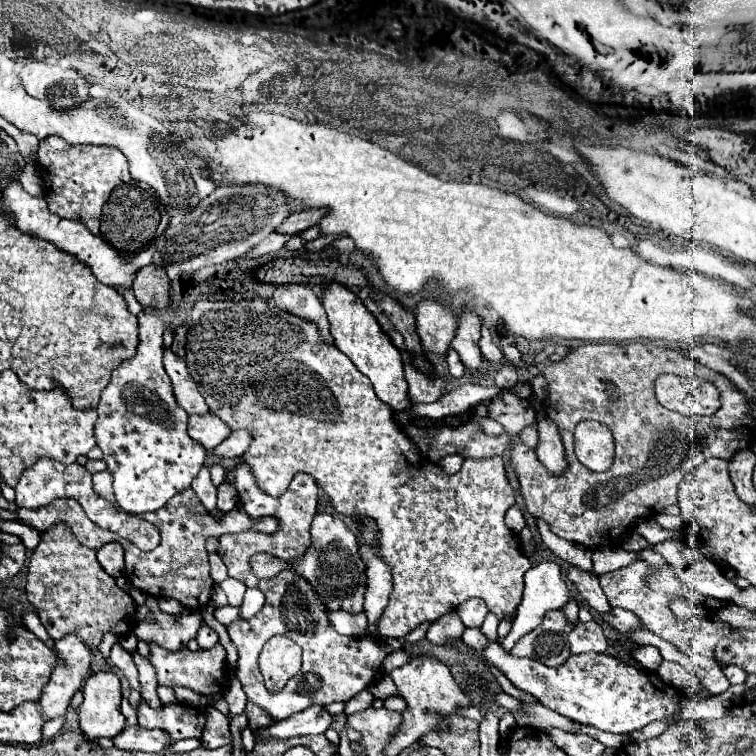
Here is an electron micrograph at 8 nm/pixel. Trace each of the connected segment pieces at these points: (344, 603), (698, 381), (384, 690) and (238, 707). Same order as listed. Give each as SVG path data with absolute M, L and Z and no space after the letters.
M316 512L312 520L312 546L306 556L294 566L300 576L310 580L318 598L328 606L328 610L362 612L364 604L364 562L358 554L358 542L354 532L336 514Z
M664 374L656 380L656 398L662 406L686 416L714 414L720 408L720 392L708 380L698 376L682 378Z
M382 676L382 680L378 680L378 684L372 684L370 686L370 692L376 696L376 698L392 698L392 696L398 696L398 690L396 690L396 684L390 680L390 676Z
M236 676L230 680L230 686L228 686L224 698L230 704L230 716L236 716L236 714L244 712L244 706L246 706L248 698L246 698L246 694L244 694L244 690L240 686L240 680Z

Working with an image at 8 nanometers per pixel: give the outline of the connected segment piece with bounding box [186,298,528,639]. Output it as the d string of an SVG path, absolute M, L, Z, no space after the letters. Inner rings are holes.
M254 298L254 300L220 300L220 302L218 300L202 300L202 302L198 302L192 308L192 322L190 322L188 336L186 336L186 364L190 368L190 374L198 382L198 388L200 388L200 392L202 392L210 412L222 416L222 420L226 420L226 424L230 424L232 430L246 428L248 432L252 432L254 440L250 444L250 452L246 452L246 456L242 456L242 460L246 464L250 464L250 468L252 468L252 472L256 476L256 482L258 482L258 486L264 492L268 492L274 498L282 496L286 492L292 476L298 474L298 472L306 472L328 494L328 498L330 498L330 502L332 502L336 512L346 514L348 518L352 518L354 524L358 524L360 516L370 516L370 518L374 518L378 522L378 528L380 528L378 554L392 566L392 576L394 576L394 590L390 594L388 606L384 608L384 612L382 612L382 616L380 616L380 620L376 624L381 636L404 639L422 622L436 620L436 618L444 616L446 612L456 610L468 598L482 598L488 604L490 612L498 620L514 618L518 600L522 596L522 576L528 570L528 558L522 554L520 536L516 536L504 524L504 514L514 504L514 488L508 482L502 456L494 456L494 458L486 458L486 460L470 460L470 458L466 458L462 468L456 474L452 474L452 476L444 474L438 464L428 460L426 454L418 452L416 444L404 432L400 432L402 428L394 420L394 410L390 410L388 404L382 404L382 400L374 394L372 382L362 372L358 372L358 368L352 364L352 360L342 356L342 352L336 346L330 346L330 344L326 344L320 338L318 326L314 322L310 324L310 320L304 320L304 318L294 316L290 312L278 310L272 302L262 300L262 298Z

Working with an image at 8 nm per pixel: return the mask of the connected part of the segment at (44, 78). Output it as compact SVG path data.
M32 60L22 68L20 78L30 96L46 96L54 108L72 108L88 98L88 82L76 70L64 70L58 64Z

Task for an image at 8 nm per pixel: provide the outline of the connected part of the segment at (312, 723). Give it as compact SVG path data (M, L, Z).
M312 704L306 708L306 712L298 712L298 716L290 716L286 720L276 722L270 728L262 728L260 734L272 736L272 738L290 738L290 736L310 736L310 734L324 734L330 724L334 722L334 716L326 712L322 706Z

